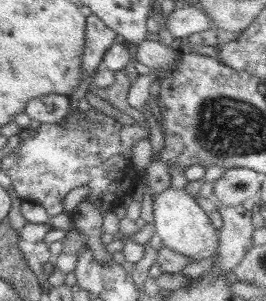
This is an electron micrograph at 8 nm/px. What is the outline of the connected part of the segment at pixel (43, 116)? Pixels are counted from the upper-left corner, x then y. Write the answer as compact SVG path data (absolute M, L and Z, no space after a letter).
M49 94L31 99L24 105L24 114L29 120L40 123L58 123L67 115L68 98L58 94Z

